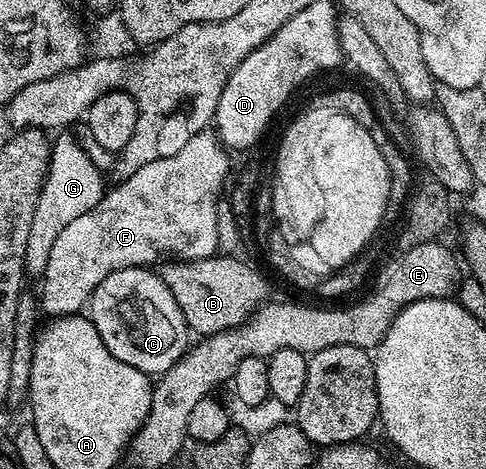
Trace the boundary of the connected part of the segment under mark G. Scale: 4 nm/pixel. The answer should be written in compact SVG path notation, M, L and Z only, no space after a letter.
M68 130L61 131L57 135L60 137L51 141L48 177L44 179L44 189L40 191L38 206L34 210L34 222L30 226L30 238L26 242L24 267L29 277L43 277L46 262L50 258L50 248L54 246L58 234L62 234L62 230L66 230L74 218L86 214L86 210L94 210L106 191L106 183L100 177L91 154L70 133Z

